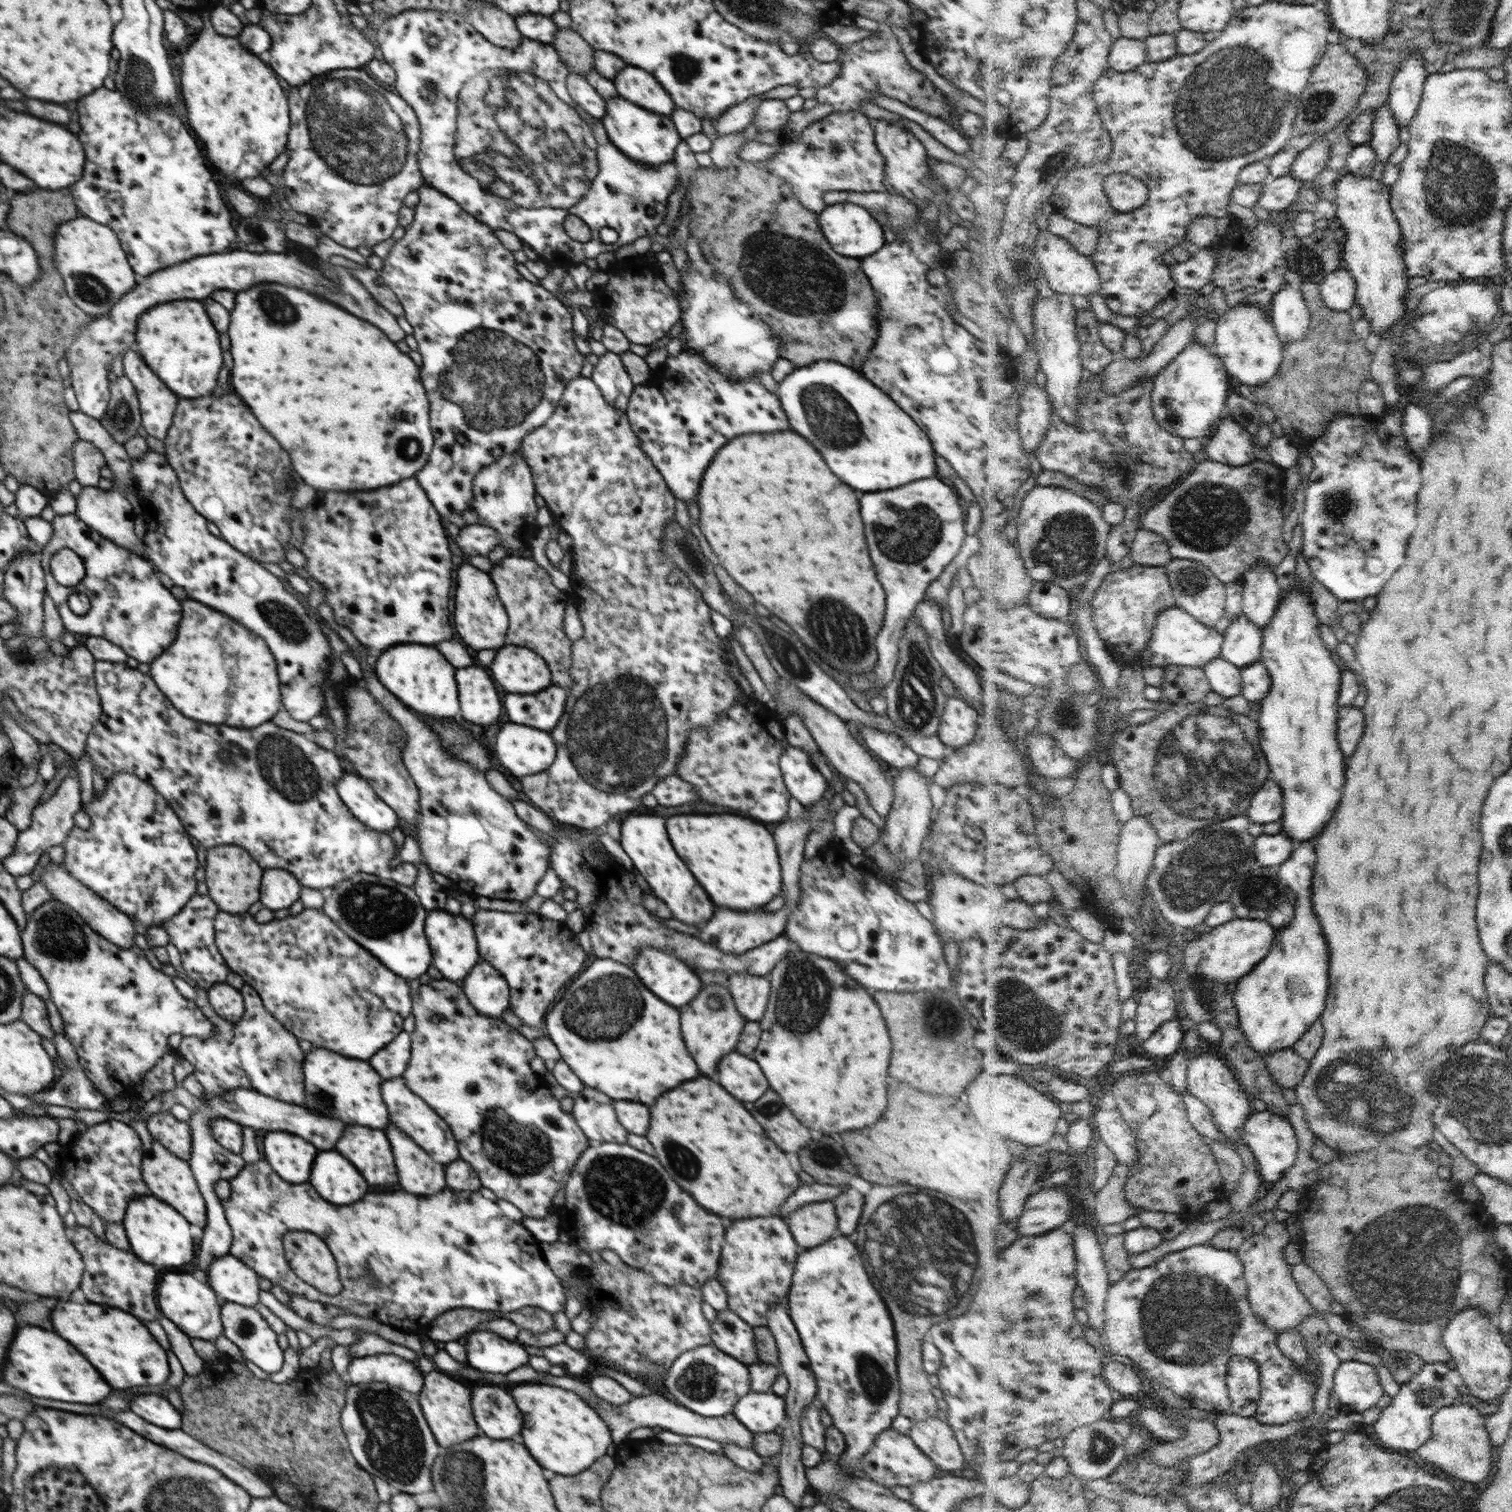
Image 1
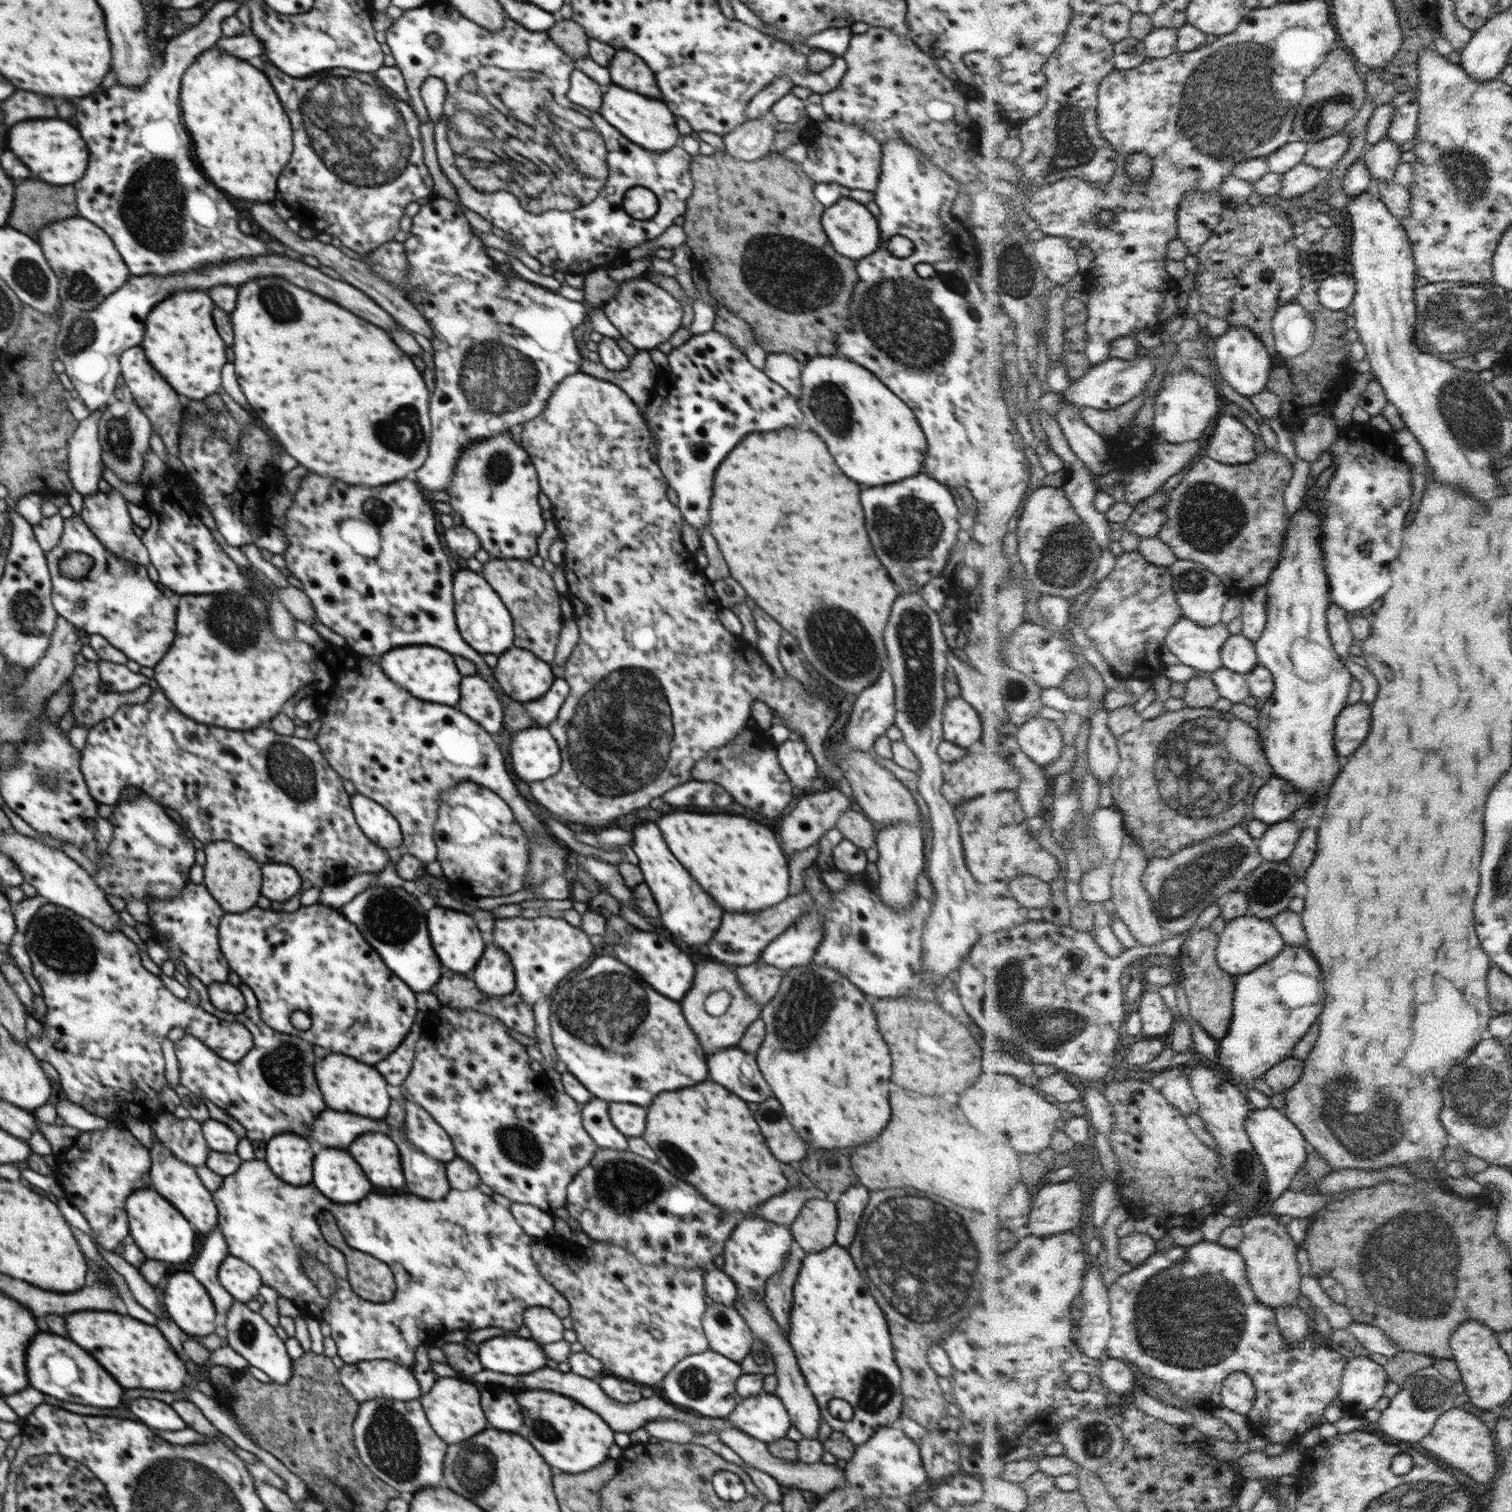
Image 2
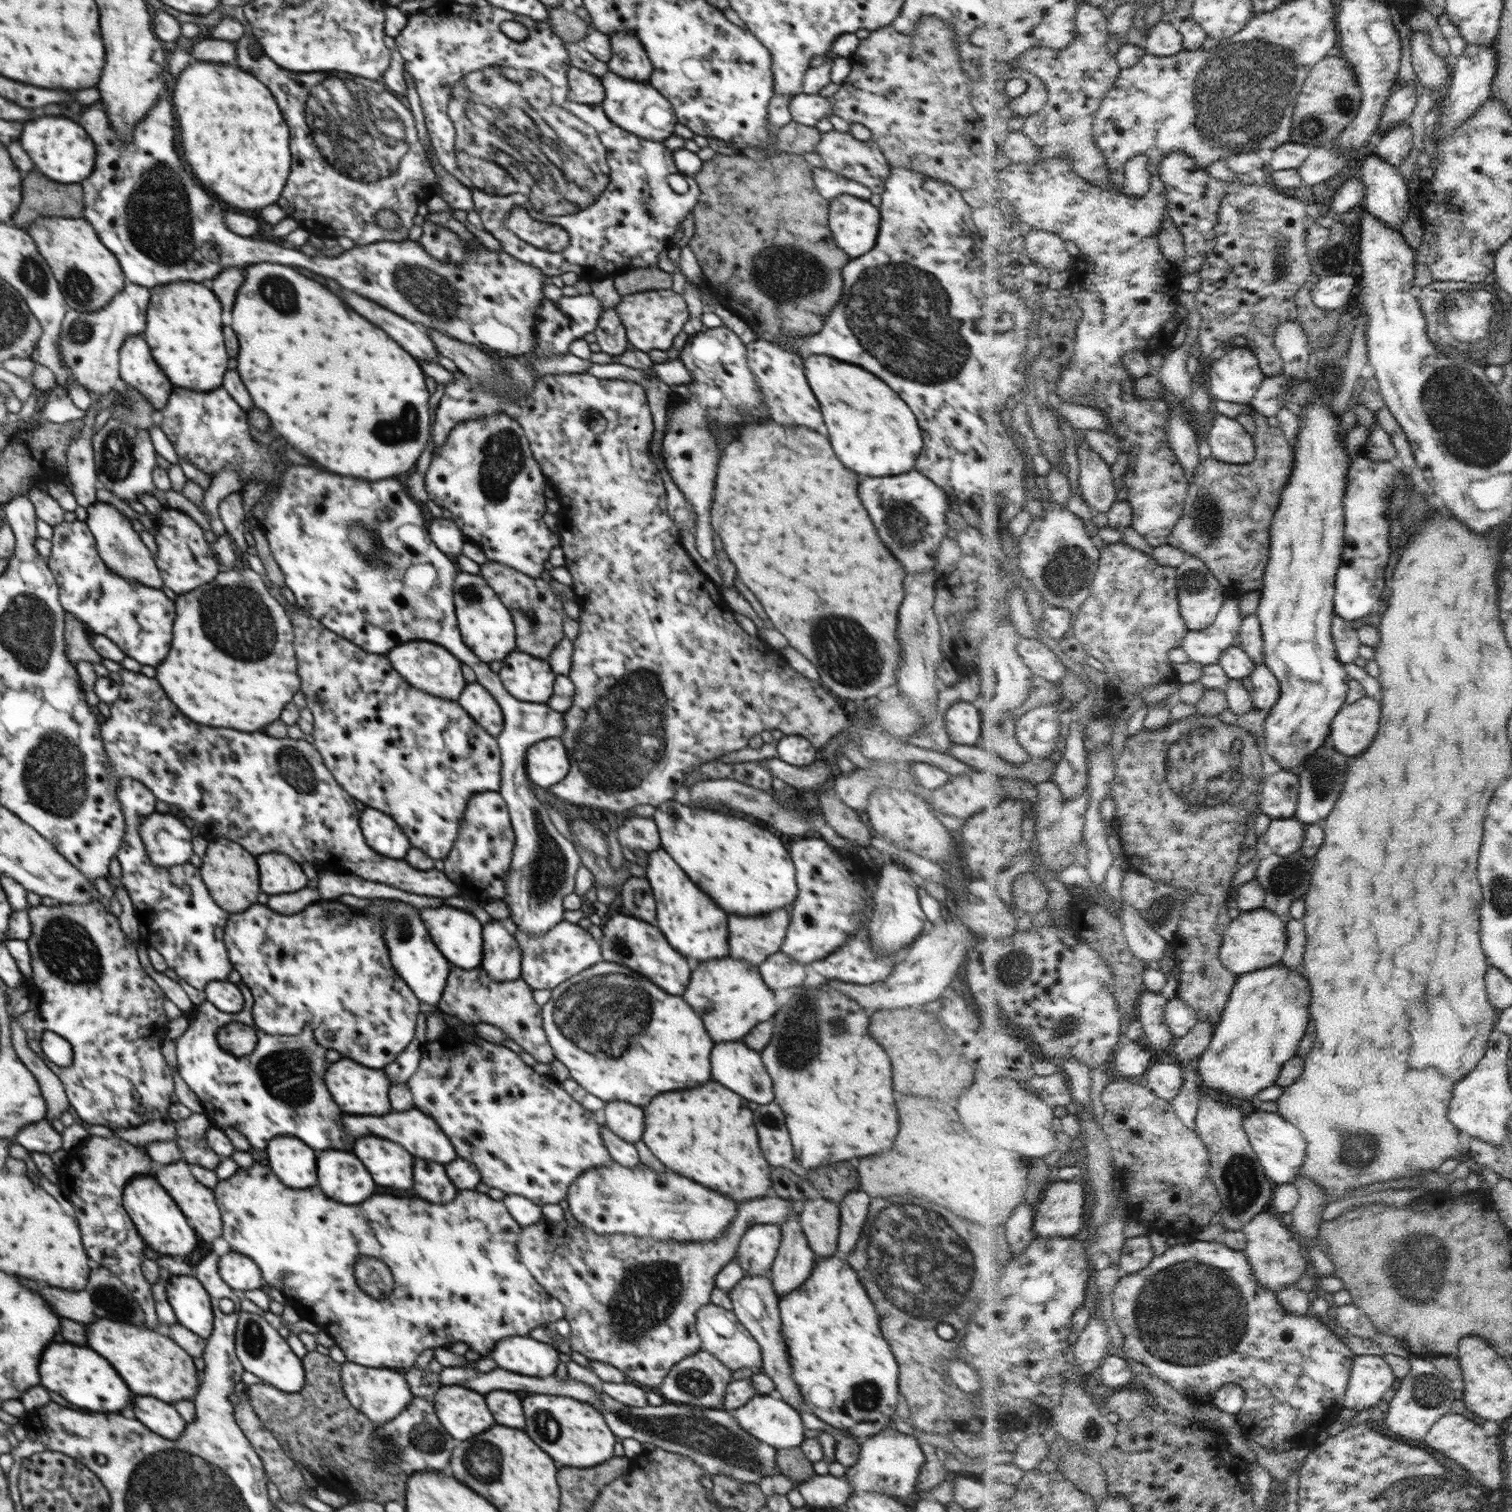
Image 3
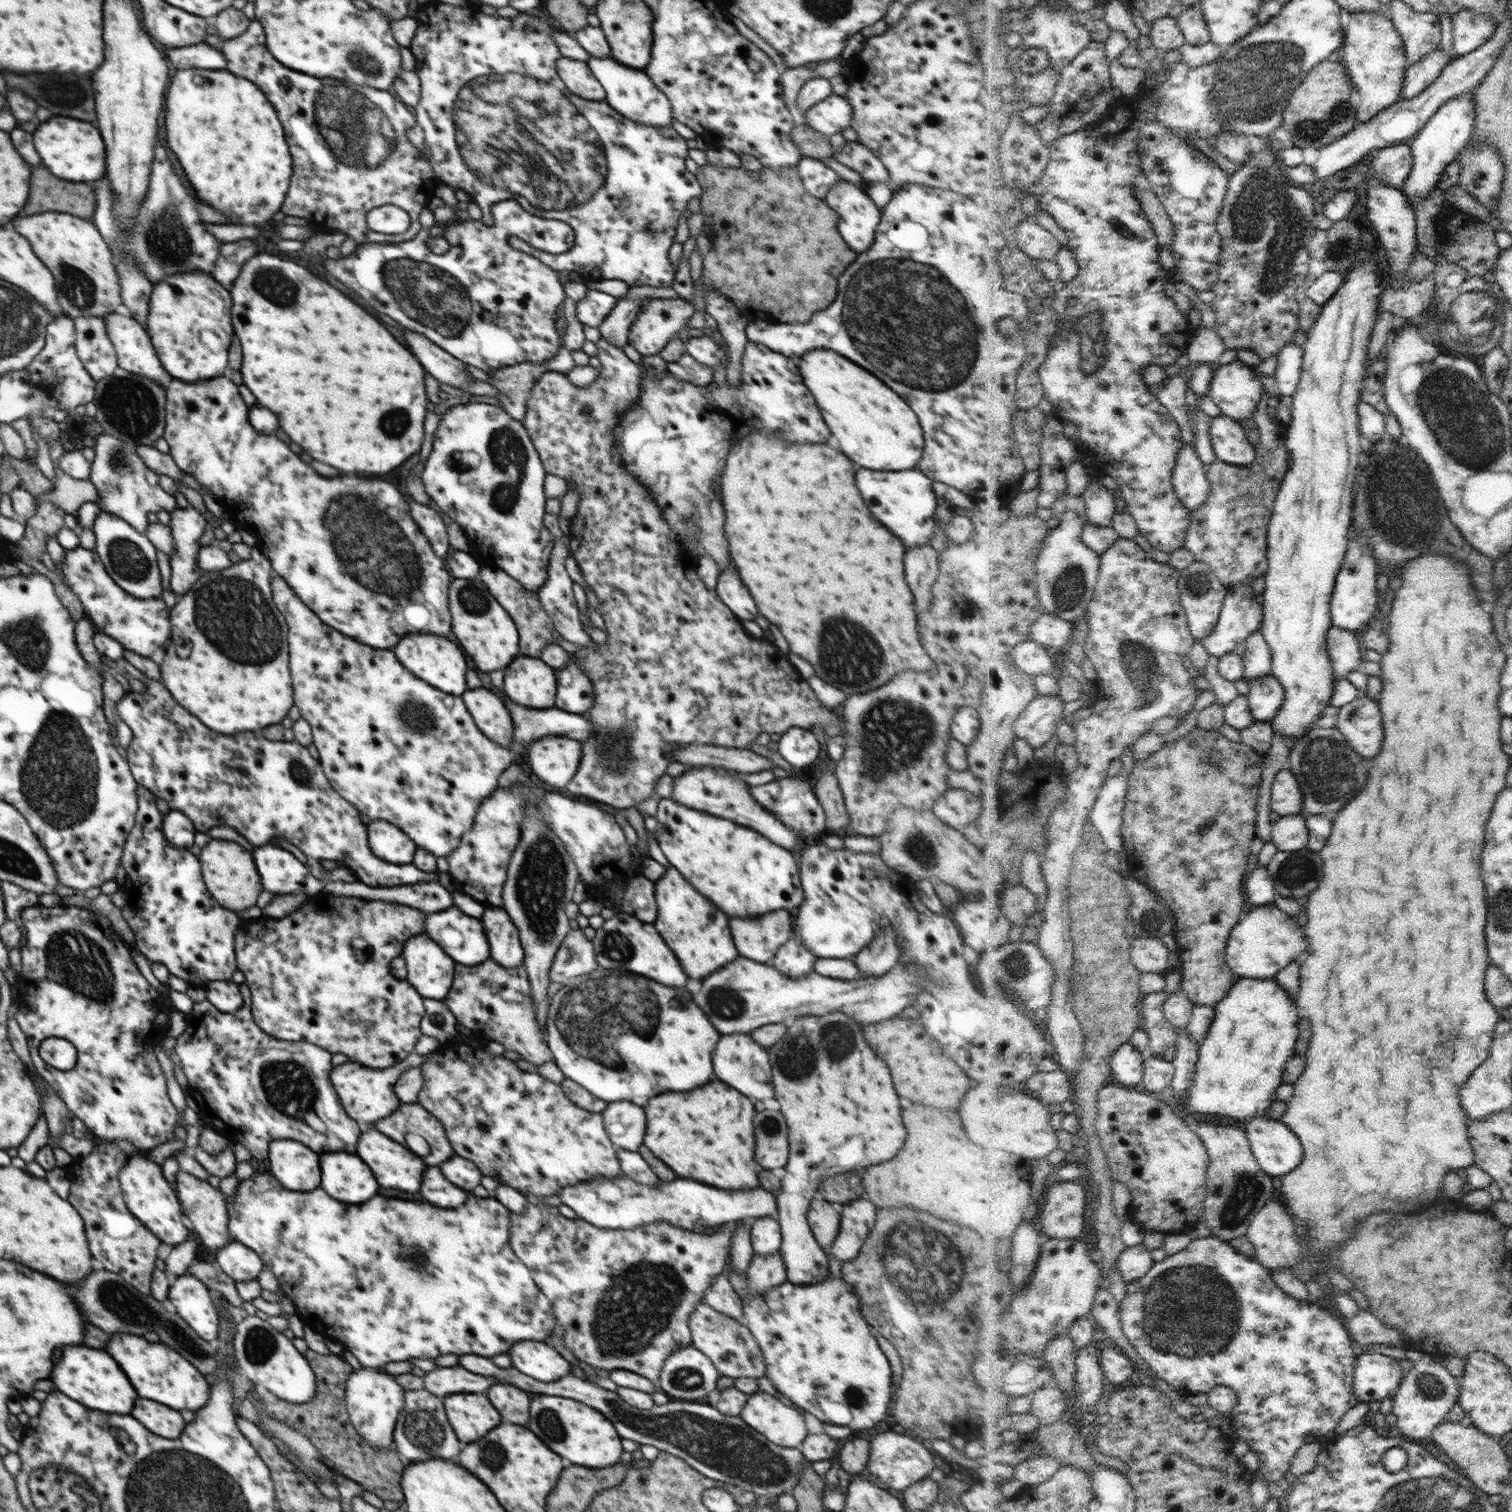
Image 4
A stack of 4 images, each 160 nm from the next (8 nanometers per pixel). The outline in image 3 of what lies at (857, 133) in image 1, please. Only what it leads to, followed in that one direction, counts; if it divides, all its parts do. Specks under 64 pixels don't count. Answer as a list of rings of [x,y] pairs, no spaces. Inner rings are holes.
[[[832,130],[822,136],[822,140],[820,139],[817,144],[816,152],[824,160],[822,169],[835,172],[844,176],[845,179],[855,180],[857,183],[868,187],[874,195],[881,195],[885,192],[886,179],[891,173],[891,166],[873,140],[860,141],[853,137],[849,131]]]

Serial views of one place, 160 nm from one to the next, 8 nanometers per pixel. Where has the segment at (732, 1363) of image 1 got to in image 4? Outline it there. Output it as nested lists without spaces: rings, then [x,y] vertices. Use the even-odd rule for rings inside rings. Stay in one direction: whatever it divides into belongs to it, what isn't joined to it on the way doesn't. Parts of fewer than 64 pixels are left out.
[[[694,1345],[675,1348],[664,1361],[660,1371],[659,1386],[672,1399],[703,1402],[709,1395],[715,1395],[718,1379],[721,1374],[714,1363]]]

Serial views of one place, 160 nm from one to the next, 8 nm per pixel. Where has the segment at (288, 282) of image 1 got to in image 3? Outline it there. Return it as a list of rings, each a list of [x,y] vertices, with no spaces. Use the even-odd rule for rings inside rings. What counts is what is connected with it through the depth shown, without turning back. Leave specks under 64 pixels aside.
[[[138,284],[124,286],[112,301],[95,312],[69,309],[61,325],[59,352],[66,367],[70,367],[77,382],[95,398],[113,390],[119,375],[119,352],[128,335],[142,334],[146,326],[150,289]],[[344,290],[342,300],[346,304],[350,304],[366,320],[370,320],[372,324],[382,328],[386,334],[390,334],[390,338],[394,338],[414,358],[426,361],[426,363],[437,363],[439,352],[429,334],[420,326],[414,325],[403,317],[394,314],[394,312],[358,296],[358,294]]]

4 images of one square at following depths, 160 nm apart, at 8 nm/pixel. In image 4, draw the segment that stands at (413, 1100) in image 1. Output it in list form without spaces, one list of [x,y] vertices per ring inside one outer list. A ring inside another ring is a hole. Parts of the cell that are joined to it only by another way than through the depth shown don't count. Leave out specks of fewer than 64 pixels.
[[[418,1102],[402,1104],[394,1114],[380,1120],[376,1130],[404,1146],[406,1134],[420,1134],[430,1144],[430,1154],[422,1158],[430,1166],[442,1164],[455,1154],[442,1123]]]

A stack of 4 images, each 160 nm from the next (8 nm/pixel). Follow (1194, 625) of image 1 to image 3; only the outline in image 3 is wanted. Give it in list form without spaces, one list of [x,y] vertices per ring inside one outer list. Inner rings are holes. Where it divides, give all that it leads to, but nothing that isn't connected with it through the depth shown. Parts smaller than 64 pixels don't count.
[[[1232,595],[1223,606],[1218,620],[1210,628],[1190,630],[1182,648],[1192,661],[1204,666],[1218,664],[1223,654],[1234,646],[1236,636],[1241,634],[1244,619],[1239,598]]]

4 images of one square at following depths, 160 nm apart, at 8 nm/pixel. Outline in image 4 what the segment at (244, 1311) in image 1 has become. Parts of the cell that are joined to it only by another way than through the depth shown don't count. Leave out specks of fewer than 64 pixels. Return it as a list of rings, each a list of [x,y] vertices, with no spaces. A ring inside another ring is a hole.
[[[263,1315],[238,1319],[233,1334],[233,1352],[237,1365],[260,1390],[269,1391],[278,1398],[294,1404],[310,1402],[316,1394],[316,1375],[310,1363],[292,1341],[273,1328]]]

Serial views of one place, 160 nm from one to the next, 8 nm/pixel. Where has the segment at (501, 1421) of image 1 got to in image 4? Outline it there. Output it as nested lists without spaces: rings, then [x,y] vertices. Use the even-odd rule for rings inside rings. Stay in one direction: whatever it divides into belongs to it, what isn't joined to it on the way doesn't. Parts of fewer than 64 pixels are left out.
[[[494,1384],[488,1390],[488,1398],[492,1406],[500,1412],[504,1422],[526,1424],[530,1420],[530,1394],[510,1386],[510,1384]]]

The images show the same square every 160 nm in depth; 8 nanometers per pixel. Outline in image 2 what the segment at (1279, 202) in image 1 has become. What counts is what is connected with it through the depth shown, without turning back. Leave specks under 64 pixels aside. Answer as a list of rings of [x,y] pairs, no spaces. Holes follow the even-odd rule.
[[[1304,162],[1285,174],[1280,195],[1283,198],[1299,197],[1301,194],[1314,190],[1325,177],[1326,173],[1321,168]]]

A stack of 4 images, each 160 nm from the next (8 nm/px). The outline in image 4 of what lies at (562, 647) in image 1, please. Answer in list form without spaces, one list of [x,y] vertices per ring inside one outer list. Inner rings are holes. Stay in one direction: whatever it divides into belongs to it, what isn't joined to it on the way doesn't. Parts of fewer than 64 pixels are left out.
[[[490,565],[482,566],[479,576],[495,599],[504,607],[504,610],[512,617],[519,632],[519,654],[538,658],[542,649],[548,644],[558,644],[562,638],[554,628],[552,619],[545,613],[540,604],[537,592],[526,590],[522,584],[514,580],[507,572],[496,569]]]

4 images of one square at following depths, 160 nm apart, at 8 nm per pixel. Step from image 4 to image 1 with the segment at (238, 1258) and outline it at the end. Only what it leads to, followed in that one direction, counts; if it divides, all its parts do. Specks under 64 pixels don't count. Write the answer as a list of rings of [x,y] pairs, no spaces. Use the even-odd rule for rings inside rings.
[[[230,1254],[212,1261],[206,1280],[208,1286],[226,1302],[248,1307],[259,1302],[259,1275]]]

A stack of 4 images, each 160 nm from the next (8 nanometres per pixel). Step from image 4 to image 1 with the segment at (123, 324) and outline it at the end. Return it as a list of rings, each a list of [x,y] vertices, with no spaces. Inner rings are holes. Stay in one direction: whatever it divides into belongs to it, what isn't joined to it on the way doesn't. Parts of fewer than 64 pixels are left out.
[[[135,349],[124,354],[122,363],[124,373],[132,381],[137,392],[137,397],[139,398],[141,426],[146,429],[146,432],[148,432],[150,436],[154,436],[154,438],[163,441],[172,425],[172,420],[174,419],[176,407],[180,399],[179,396],[166,388],[166,384],[164,384],[164,382],[162,382],[162,380],[146,366],[146,364],[144,364],[144,360],[140,358]]]

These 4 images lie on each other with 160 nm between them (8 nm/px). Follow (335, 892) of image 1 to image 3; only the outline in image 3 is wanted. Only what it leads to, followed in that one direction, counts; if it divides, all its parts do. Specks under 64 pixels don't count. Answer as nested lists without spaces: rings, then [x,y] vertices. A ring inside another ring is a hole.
[[[374,900],[373,905],[362,912],[371,919],[378,919],[385,928],[385,943],[390,953],[391,965],[395,971],[405,980],[405,983],[413,990],[416,998],[428,1004],[437,1005],[444,992],[449,969],[452,964],[438,950],[438,947],[424,928],[418,908],[402,903],[398,900]]]

